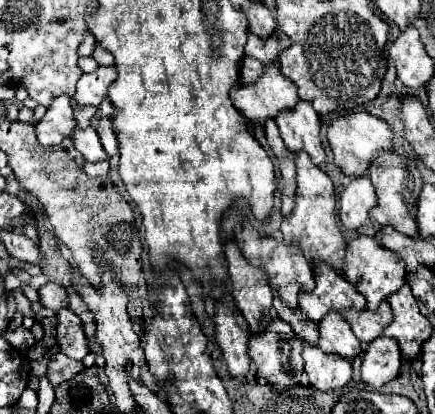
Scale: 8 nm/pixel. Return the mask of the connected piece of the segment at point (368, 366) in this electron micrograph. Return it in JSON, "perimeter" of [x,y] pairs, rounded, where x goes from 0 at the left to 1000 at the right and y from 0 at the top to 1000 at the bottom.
{"perimeter":[[[871,812],[862,826],[848,826],[834,850],[830,918],[857,937],[880,932],[903,918],[922,889],[922,845],[903,816]]]}

